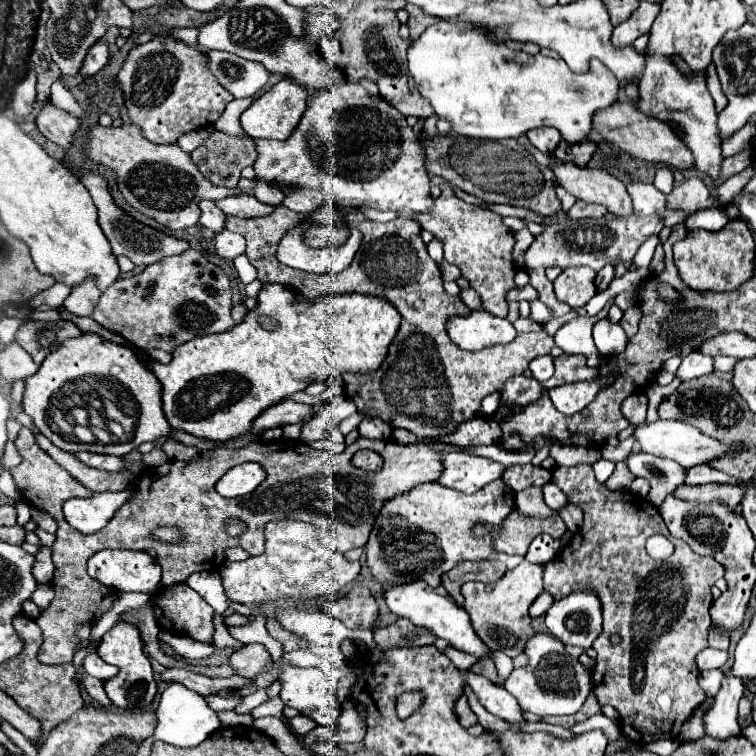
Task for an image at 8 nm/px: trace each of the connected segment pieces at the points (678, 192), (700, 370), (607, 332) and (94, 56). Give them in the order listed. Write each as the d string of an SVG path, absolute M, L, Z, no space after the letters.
M687 179L681 185L673 187L669 201L673 209L683 209L683 211L699 211L699 209L711 209L711 207L721 207L721 203L709 193L705 183L701 179Z
M691 351L687 357L683 357L675 375L681 381L689 381L693 377L701 377L701 375L707 375L707 373L713 373L713 357Z
M609 319L595 321L595 325L593 325L593 339L595 339L597 349L605 357L623 353L625 347L627 347L625 331L617 323L611 323Z
M97 41L97 43L89 49L89 53L87 53L87 57L85 57L85 61L83 61L83 67L81 67L81 73L83 73L83 75L95 75L99 69L105 67L107 61L109 61L107 43L105 43L105 41Z

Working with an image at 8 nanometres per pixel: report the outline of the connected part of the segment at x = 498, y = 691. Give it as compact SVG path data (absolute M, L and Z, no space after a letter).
M465 671L465 681L471 687L471 691L475 693L475 697L479 699L479 703L493 715L519 723L523 721L521 717L521 707L517 705L517 699L511 697L503 687L491 683L489 679L485 679L483 675L477 675L473 671Z

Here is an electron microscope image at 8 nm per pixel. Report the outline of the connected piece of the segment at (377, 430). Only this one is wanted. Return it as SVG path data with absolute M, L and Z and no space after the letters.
M367 417L359 423L357 431L361 437L367 437L367 439L389 439L393 433L393 429L381 419L367 419Z

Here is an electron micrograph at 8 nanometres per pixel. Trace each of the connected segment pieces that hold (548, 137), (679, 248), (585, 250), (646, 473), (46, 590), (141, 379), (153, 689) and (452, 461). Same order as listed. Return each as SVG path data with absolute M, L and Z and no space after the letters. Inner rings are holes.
M539 127L539 129L531 129L529 133L527 133L527 137L529 137L529 141L541 151L541 153L547 153L547 155L551 155L553 151L555 151L555 147L557 147L557 143L561 141L561 137L559 137L559 131L555 131L555 129L551 129L551 127Z
M731 219L715 233L703 229L689 231L683 241L673 245L673 257L679 277L687 287L695 291L733 291L753 275L755 239L745 221Z
M557 211L555 215L545 219L543 231L539 235L535 235L535 241L525 251L525 271L531 279L529 285L537 289L539 299L553 309L555 317L561 317L561 315L569 313L571 309L567 309L567 305L563 305L555 299L551 281L545 277L547 267L567 269L567 267L587 265L587 267L599 271L607 263L611 263L611 265L631 263L633 255L637 253L641 243L645 243L645 239L651 235L659 235L661 229L663 229L663 223L659 217L631 215L631 217L619 217L615 221L607 221L607 219L571 221L569 217L563 217L563 211Z
M631 453L627 457L627 467L635 477L643 477L651 483L649 501L657 507L675 487L685 479L685 469L671 459L661 459L649 453Z
M39 584L37 585L37 589L35 589L35 593L33 593L33 597L31 597L31 601L39 609L45 609L45 607L50 605L54 596L55 592L51 584Z
M83 333L77 339L65 341L55 353L51 353L43 361L43 365L39 367L39 371L33 377L27 377L27 387L25 387L25 395L23 395L23 409L33 419L35 427L53 445L57 445L59 449L65 449L69 453L91 451L91 453L123 457L123 455L135 451L141 443L155 441L157 437L169 437L169 433L171 433L171 427L169 427L169 423L163 415L163 409L161 409L161 383L159 383L159 379L139 363L139 359L135 357L135 353L129 347L107 341L103 337L97 337L97 333ZM113 369L117 369L117 377L113 377ZM81 377L89 379L89 385L99 399L113 401L123 413L133 415L135 427L133 427L131 441L109 443L109 445L103 445L103 443L81 443L79 445L79 441L73 441L63 433L63 429L57 425L57 419L53 419L53 415L49 413L51 399L65 383L69 383L73 379L81 379Z
M117 623L109 633L103 635L103 641L99 645L99 655L103 657L103 661L119 669L115 677L103 681L103 689L107 697L111 699L111 703L123 711L135 711L135 709L149 707L157 693L157 681L153 677L149 657L143 651L143 641L139 639L139 631L129 623Z
M441 453L443 473L437 483L463 493L475 493L489 481L501 477L505 467L487 457L477 457L471 453Z

